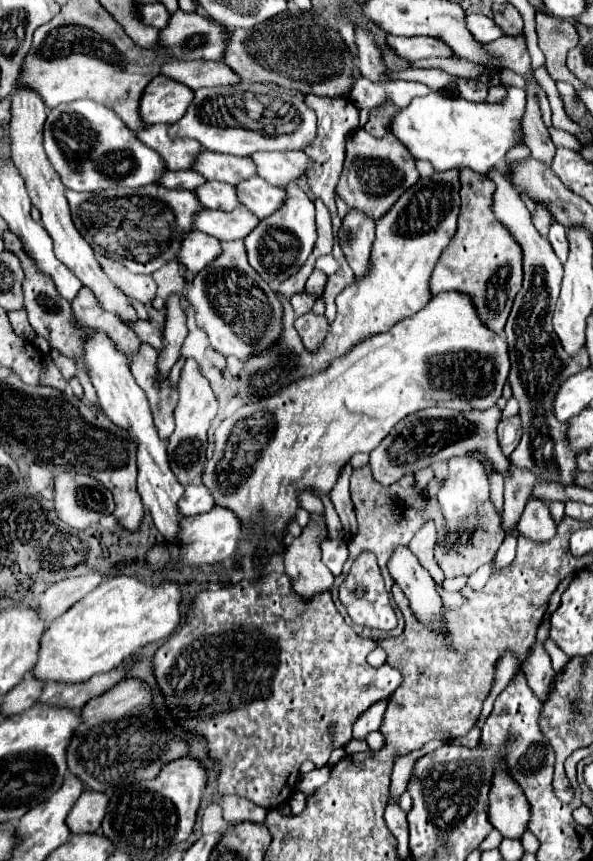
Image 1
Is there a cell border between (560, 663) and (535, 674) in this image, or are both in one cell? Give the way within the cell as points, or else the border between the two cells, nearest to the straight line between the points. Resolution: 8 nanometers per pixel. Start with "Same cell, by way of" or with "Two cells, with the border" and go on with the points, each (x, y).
Two cells, with the border (549, 636), (543, 642), (543, 646), (546, 648), (547, 654), (551, 657), (552, 667), (556, 672)

